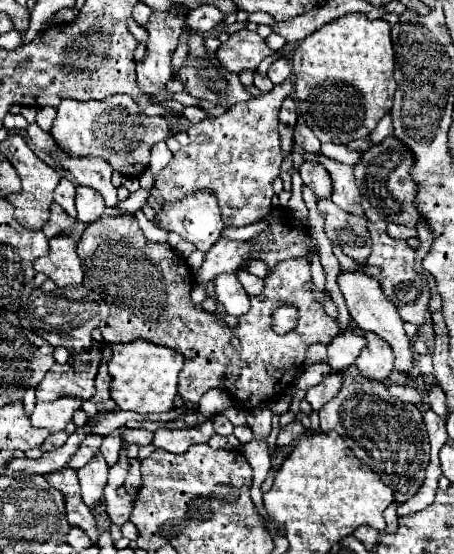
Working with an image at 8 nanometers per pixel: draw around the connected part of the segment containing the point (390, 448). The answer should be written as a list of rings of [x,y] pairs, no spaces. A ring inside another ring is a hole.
[[[357,367],[345,369],[343,387],[337,397],[333,397],[321,411],[321,431],[337,431],[343,441],[349,445],[349,449],[365,461],[373,471],[379,473],[379,477],[389,485],[395,493],[407,493],[415,495],[425,479],[425,467],[429,463],[429,437],[423,423],[423,413],[417,405],[401,403],[395,397],[389,395],[387,387],[381,381],[369,381],[367,377],[361,377]]]

